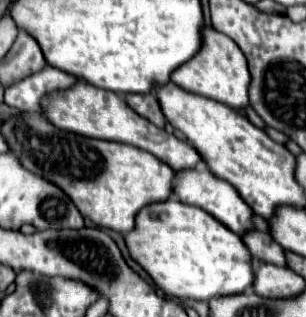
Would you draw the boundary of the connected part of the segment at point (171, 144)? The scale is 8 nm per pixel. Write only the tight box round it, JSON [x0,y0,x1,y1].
[46,80,206,172]

